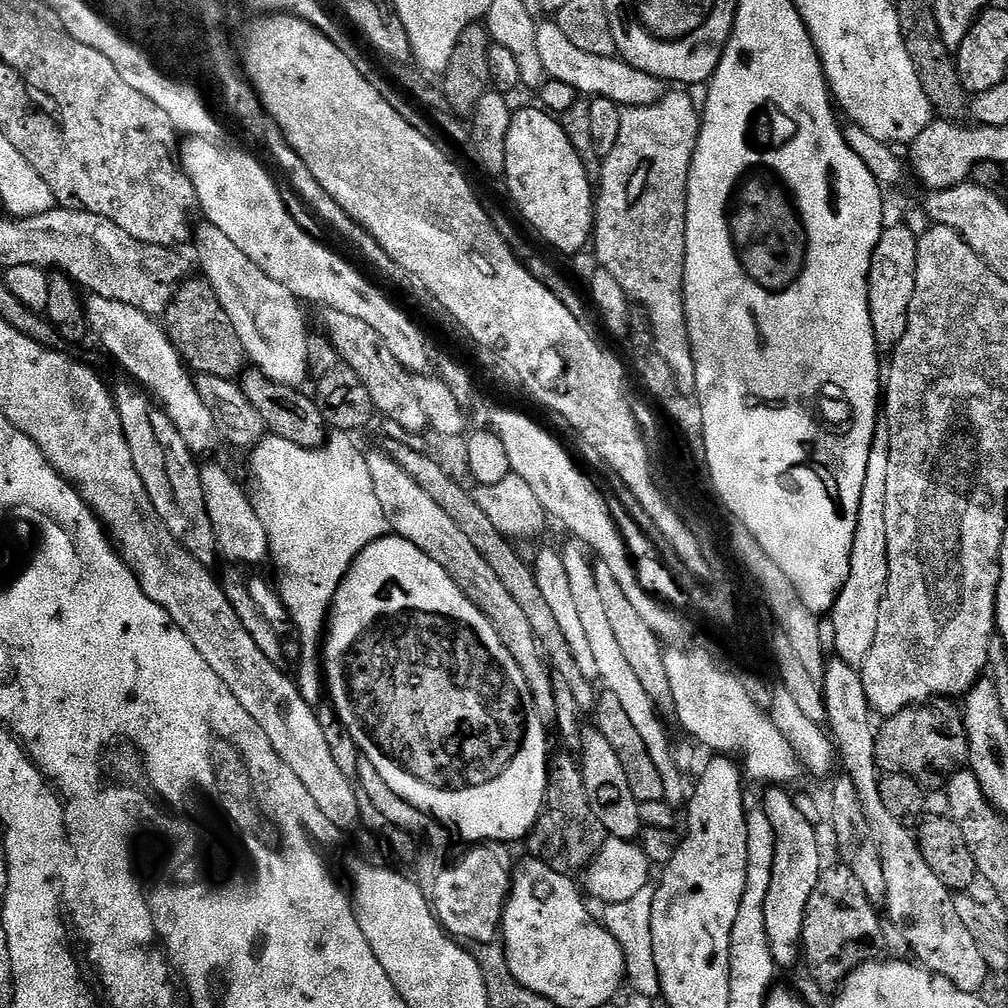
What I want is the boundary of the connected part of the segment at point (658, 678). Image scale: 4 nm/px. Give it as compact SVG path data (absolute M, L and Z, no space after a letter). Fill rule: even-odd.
M597 563L595 570L599 594L602 597L609 621L612 623L614 635L622 645L622 651L624 651L629 665L633 668L636 677L642 681L642 687L646 690L646 694L650 694L657 709L664 714L671 713L673 711L672 695L670 694L670 677L666 675L666 662L664 661L665 645L656 632L650 630L650 626L646 626L645 620L635 612L634 606L627 600L626 594L622 594L622 586L618 586L614 574L610 574L610 566Z

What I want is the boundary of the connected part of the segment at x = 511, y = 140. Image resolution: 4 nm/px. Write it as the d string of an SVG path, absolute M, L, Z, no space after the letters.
M535 106L536 108L524 108L513 111L512 121L510 122L510 134L506 134L506 166L504 167L503 179L508 180L508 192L512 195L514 203L520 207L520 212L524 215L524 220L549 244L552 248L557 248L560 252L568 252L567 254L575 254L585 251L589 247L590 241L594 236L594 184L588 181L588 172L584 169L585 162L582 156L576 152L574 146L566 136L561 121L557 119L553 113L545 110L543 107Z

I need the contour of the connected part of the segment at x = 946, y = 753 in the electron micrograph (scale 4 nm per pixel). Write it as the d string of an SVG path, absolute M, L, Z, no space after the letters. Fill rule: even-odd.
M936 698L887 717L876 733L876 767L881 773L906 774L925 790L943 789L948 779L968 764L964 713L952 704L951 699Z

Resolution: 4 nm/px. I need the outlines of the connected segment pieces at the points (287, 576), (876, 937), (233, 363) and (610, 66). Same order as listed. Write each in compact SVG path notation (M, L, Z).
M271 434L251 449L252 480L256 483L254 503L268 535L271 563L276 563L276 576L280 579L280 600L288 607L296 628L300 631L300 665L294 679L305 702L319 708L326 696L322 675L322 637L330 615L332 599L344 581L344 575L356 561L356 555L368 544L389 535L388 519L374 494L374 481L370 478L368 457L348 434L332 434L320 448L303 448L284 438Z
M838 863L833 868L821 871L818 886L806 902L802 960L808 963L808 972L820 988L829 994L835 993L854 969L868 963L884 944L882 916L876 912L877 905L866 898L854 870Z
M185 279L176 289L162 317L163 327L193 373L227 380L239 377L246 368L246 357L238 333L234 331L230 318L226 318L226 310L222 310L222 302L218 302L218 294L214 294L207 280L192 279Z
M555 22L541 23L536 29L536 41L538 58L542 58L545 73L553 80L566 82L566 86L570 86L581 97L610 98L624 108L650 106L664 97L665 81L630 66L622 58L586 54L586 50L578 50L578 46L574 46L574 42L570 42L570 38L562 34Z

